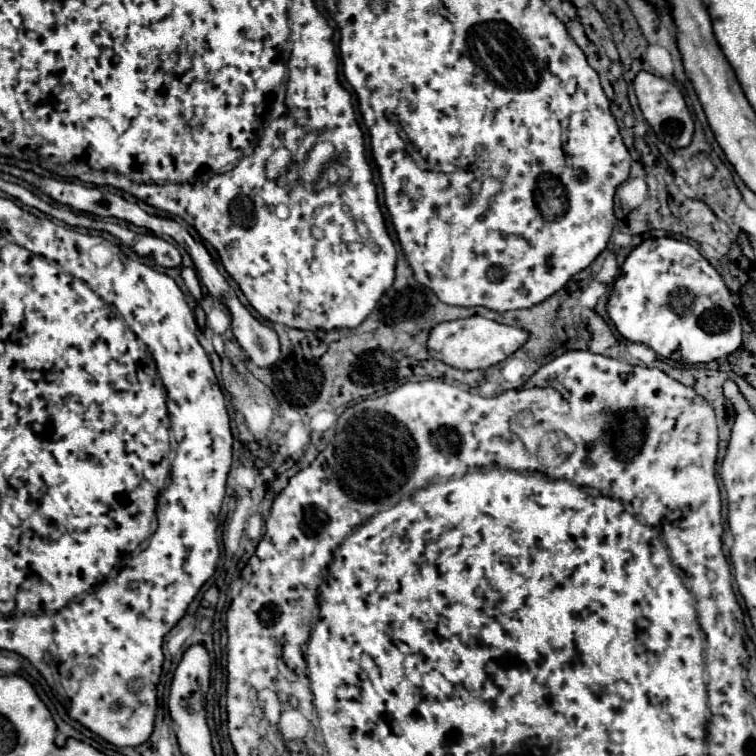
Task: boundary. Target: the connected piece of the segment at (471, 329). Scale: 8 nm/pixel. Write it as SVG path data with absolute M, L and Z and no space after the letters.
M467 317L435 325L427 339L427 351L431 357L455 369L487 369L515 353L525 341L527 331L521 331L519 327L509 327L485 317Z

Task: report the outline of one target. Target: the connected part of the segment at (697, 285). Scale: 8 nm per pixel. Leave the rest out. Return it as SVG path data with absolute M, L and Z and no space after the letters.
M673 237L645 239L625 259L621 275L615 279L607 313L615 329L629 341L645 343L665 359L677 357L683 363L709 363L733 353L741 345L741 315L731 303L729 289L721 275L707 263L707 259L689 243Z

